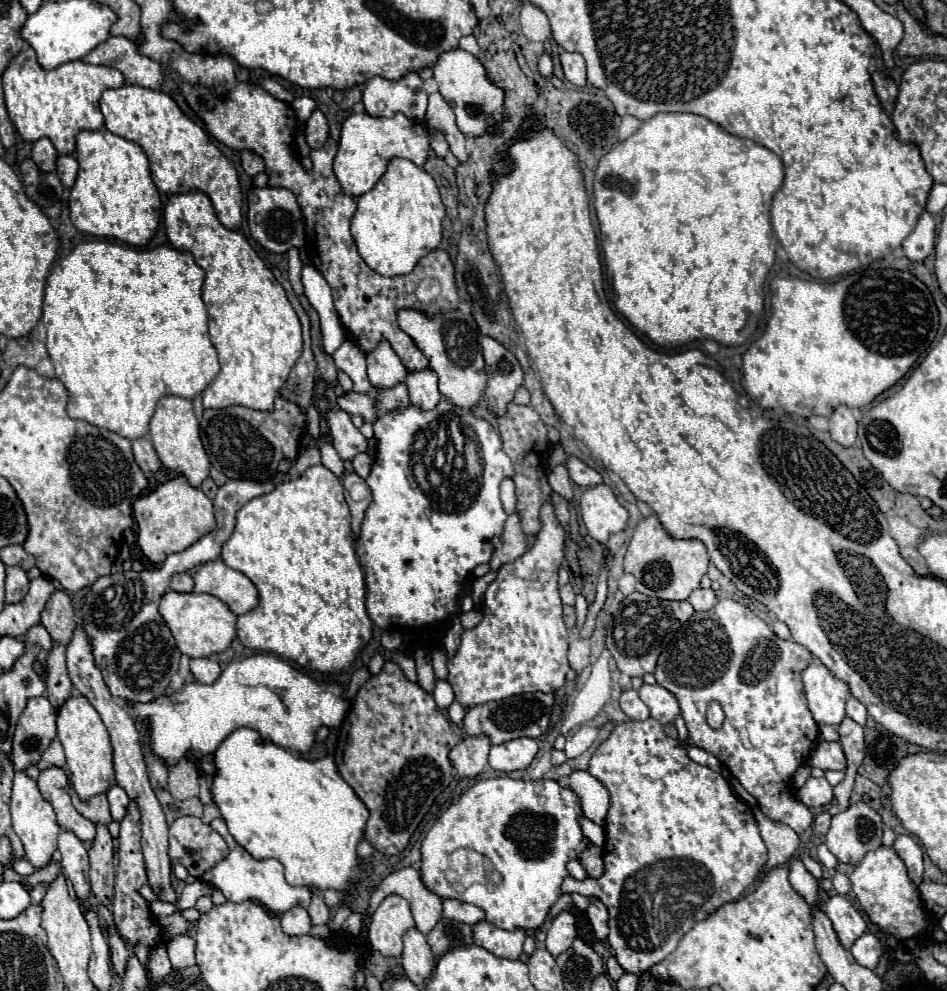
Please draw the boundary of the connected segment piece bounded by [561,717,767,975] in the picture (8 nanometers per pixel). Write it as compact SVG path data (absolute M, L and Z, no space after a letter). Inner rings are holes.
M645 719L645 721L627 721L627 723L619 723L613 727L611 735L607 741L603 741L597 751L593 753L591 761L589 761L589 769L587 769L593 777L597 777L611 793L611 807L607 813L607 823L605 823L605 833L607 833L607 841L605 841L605 873L601 879L585 879L585 881L577 881L573 877L568 876L561 885L561 894L563 893L579 893L579 895L597 895L605 907L609 909L609 945L615 949L615 957L619 961L619 965L635 975L641 975L645 971L649 971L655 963L663 961L669 953L673 953L681 941L681 937L695 925L697 915L699 921L705 919L709 913L713 913L715 909L719 909L725 903L737 901L755 881L759 869L765 865L767 861L767 847L761 839L757 821L753 811L735 797L735 793L731 791L729 783L723 779L721 773L703 767L695 761L691 761L687 757L687 747L679 741L679 739L671 739L665 735L663 725L657 723L657 719Z

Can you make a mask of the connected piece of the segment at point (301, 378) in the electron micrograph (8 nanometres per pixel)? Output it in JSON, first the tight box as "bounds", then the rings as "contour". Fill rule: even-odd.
{"bounds":[273,269,317,411],"contour":[[[273,269],[277,281],[285,287],[285,293],[287,293],[287,299],[291,303],[291,307],[295,309],[299,321],[301,321],[301,327],[303,327],[303,353],[299,357],[299,361],[295,363],[295,367],[291,369],[291,375],[289,375],[289,381],[283,385],[281,389],[281,397],[283,399],[293,399],[303,411],[307,411],[309,407],[309,401],[311,401],[311,395],[313,395],[313,385],[315,385],[315,371],[317,371],[317,363],[315,363],[315,357],[313,357],[313,351],[311,351],[311,333],[309,333],[309,317],[307,313],[303,311],[297,295],[293,293],[291,289],[291,283],[289,279],[279,271],[279,269]]]}

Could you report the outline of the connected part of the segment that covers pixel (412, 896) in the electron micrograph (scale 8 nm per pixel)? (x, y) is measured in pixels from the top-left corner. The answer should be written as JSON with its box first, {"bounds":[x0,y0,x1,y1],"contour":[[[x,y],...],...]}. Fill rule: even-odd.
{"bounds":[369,867,443,935],"contour":[[[405,867],[387,875],[371,895],[369,913],[373,913],[381,905],[381,901],[391,893],[401,895],[409,901],[417,929],[423,935],[427,935],[443,915],[443,899],[423,885],[421,873],[415,867]]]}

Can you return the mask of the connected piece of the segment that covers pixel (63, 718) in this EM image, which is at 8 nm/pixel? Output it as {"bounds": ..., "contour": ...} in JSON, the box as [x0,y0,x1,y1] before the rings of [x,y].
{"bounds":[57,697,113,801],"contour":[[[71,697],[57,715],[57,737],[65,749],[67,757],[67,775],[81,801],[87,801],[93,795],[107,793],[113,785],[113,749],[109,743],[109,733],[93,709],[93,705],[83,697]]]}

